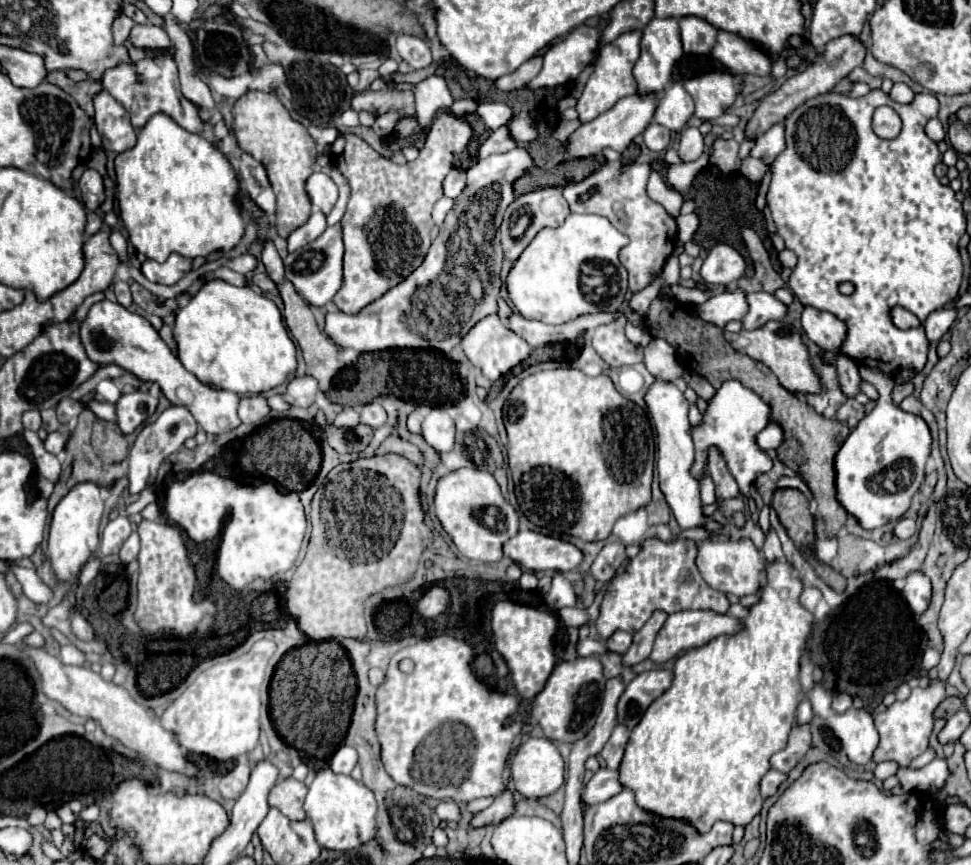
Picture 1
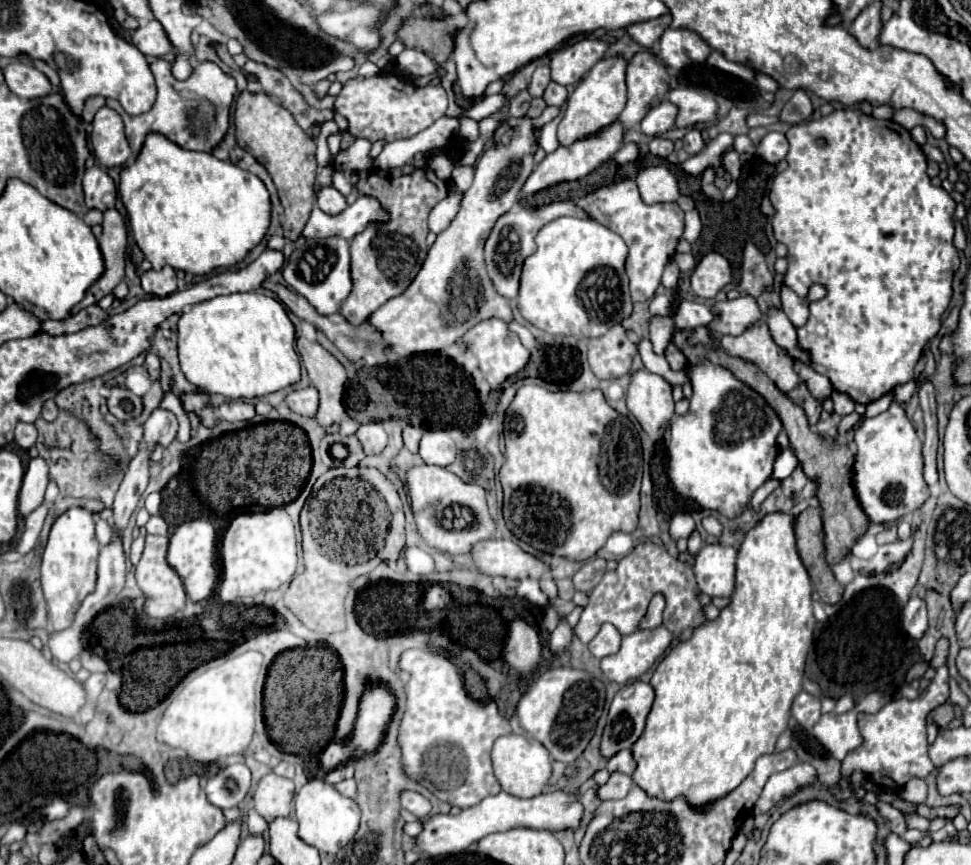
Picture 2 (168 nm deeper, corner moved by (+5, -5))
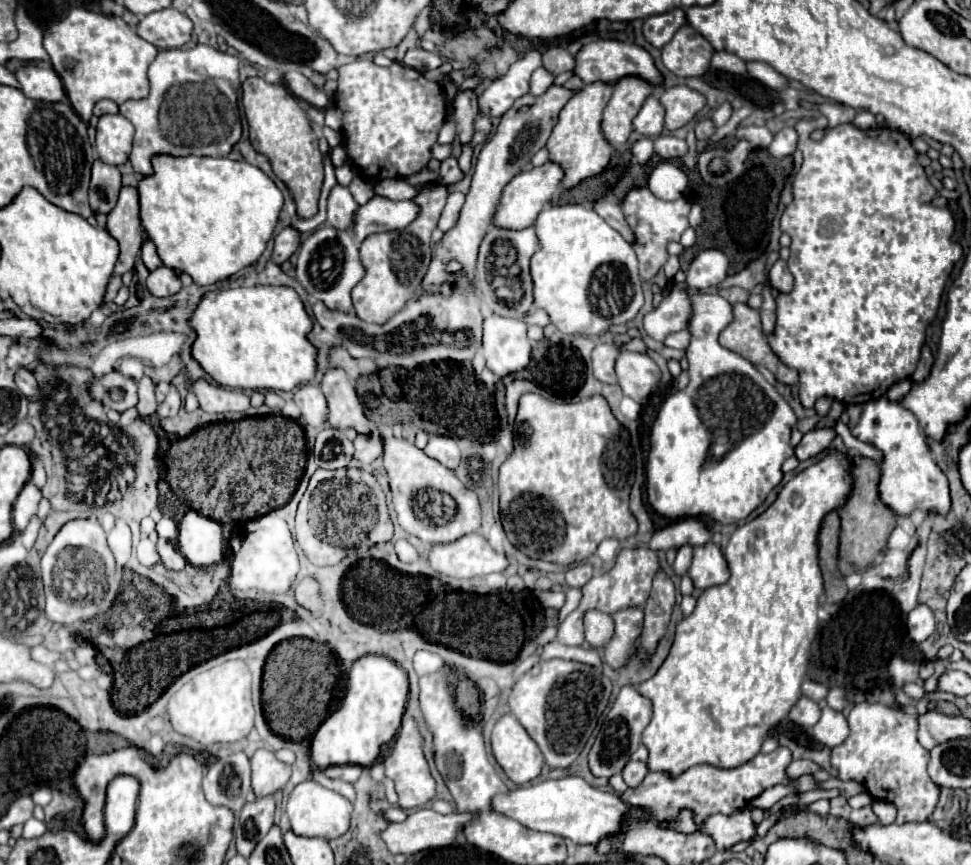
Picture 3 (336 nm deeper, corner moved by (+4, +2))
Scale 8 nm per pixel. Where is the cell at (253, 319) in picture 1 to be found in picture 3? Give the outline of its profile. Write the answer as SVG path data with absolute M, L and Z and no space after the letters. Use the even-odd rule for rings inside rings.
M240 286L240 288L220 290L216 296L204 296L190 324L198 334L192 346L192 354L220 386L238 388L238 390L288 392L300 384L310 382L316 374L318 348L306 338L312 332L314 322L308 316L304 302L296 294L296 290L288 286L256 286L256 288Z

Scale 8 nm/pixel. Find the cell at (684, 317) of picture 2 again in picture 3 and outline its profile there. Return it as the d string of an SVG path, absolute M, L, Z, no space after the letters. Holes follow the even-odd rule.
M670 290L658 308L652 308L644 314L644 330L650 338L662 342L668 334L680 332L688 326L688 318L692 314L690 298L684 290Z

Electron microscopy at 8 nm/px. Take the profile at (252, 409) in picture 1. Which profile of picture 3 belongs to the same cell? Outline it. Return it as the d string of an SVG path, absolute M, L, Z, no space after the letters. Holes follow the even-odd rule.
M192 380L192 392L198 396L198 404L206 412L244 412L250 408L250 398L242 390L230 390L206 380Z

